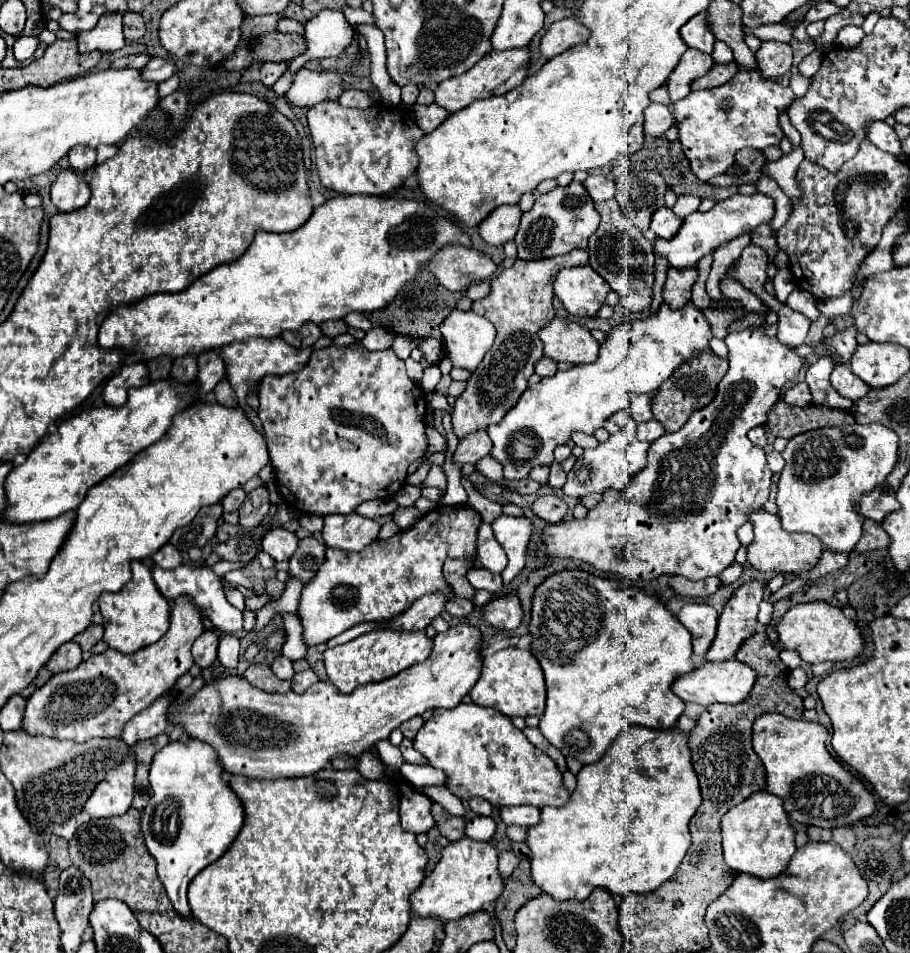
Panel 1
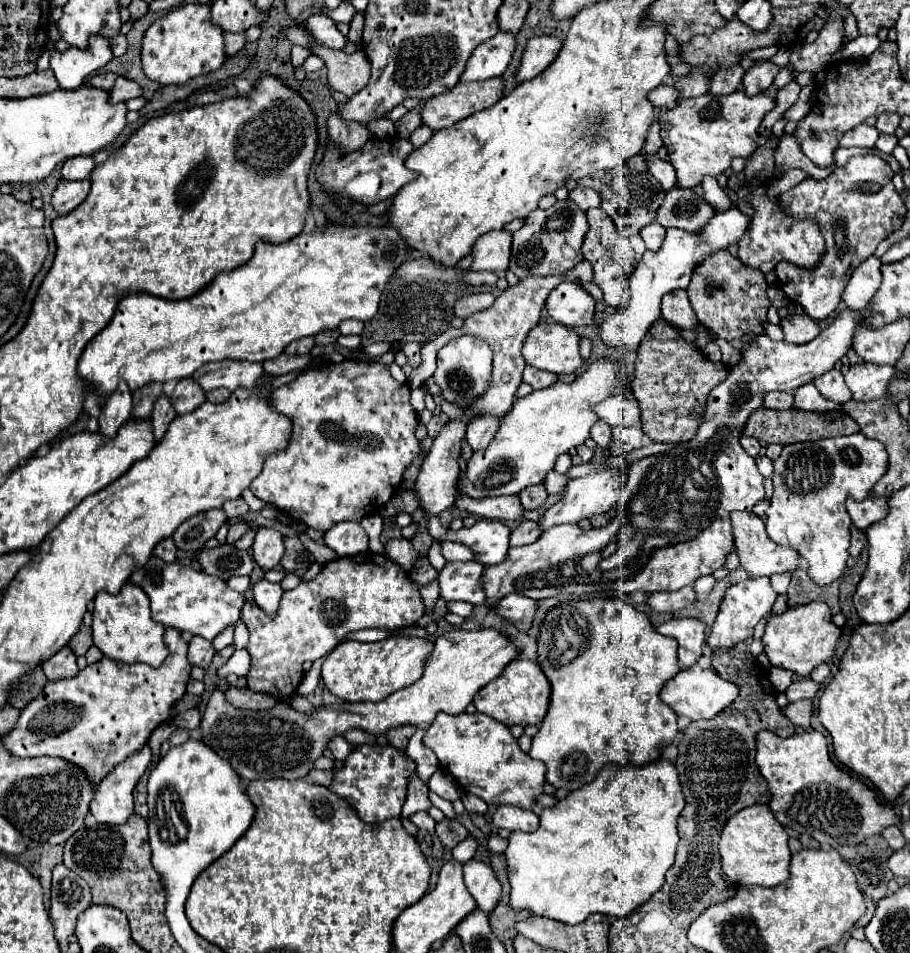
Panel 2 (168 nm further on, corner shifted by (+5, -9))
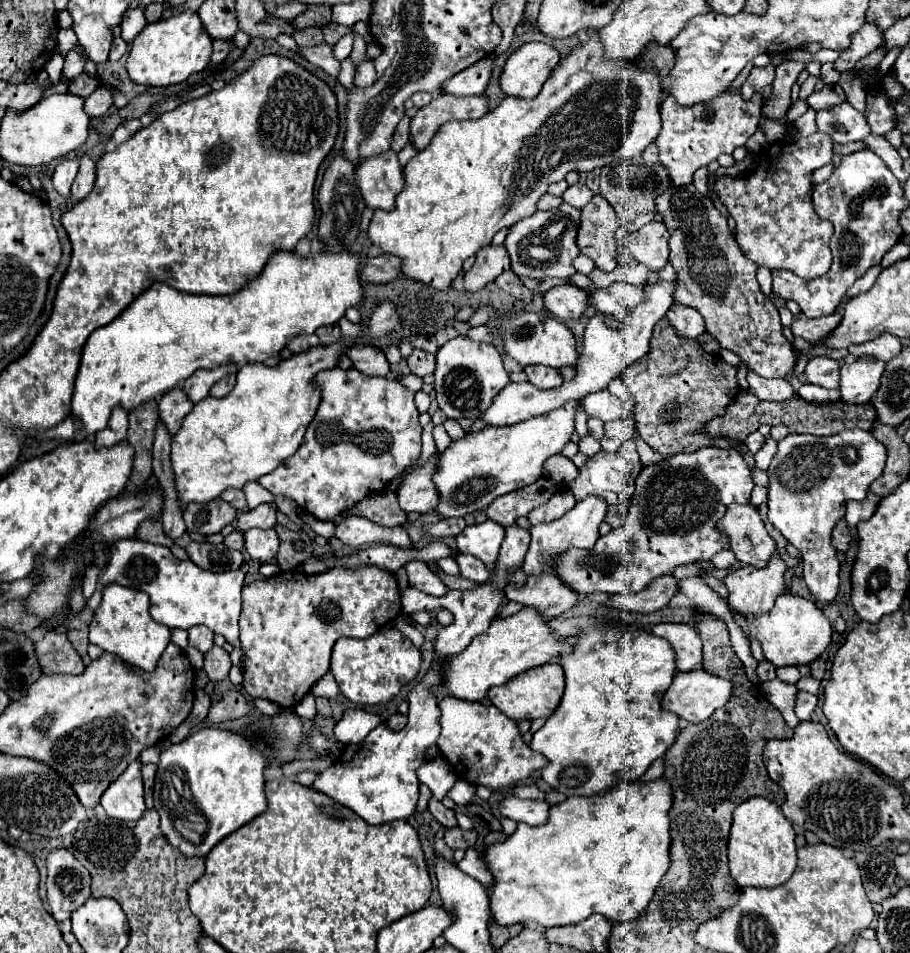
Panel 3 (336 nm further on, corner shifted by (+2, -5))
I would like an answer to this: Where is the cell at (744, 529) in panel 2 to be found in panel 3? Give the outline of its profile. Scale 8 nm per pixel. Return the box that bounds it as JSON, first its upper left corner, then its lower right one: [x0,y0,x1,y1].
[716,503,776,567]

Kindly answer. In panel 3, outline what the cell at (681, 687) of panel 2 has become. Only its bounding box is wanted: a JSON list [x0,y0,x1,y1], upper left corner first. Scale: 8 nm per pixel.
[662,669,732,723]

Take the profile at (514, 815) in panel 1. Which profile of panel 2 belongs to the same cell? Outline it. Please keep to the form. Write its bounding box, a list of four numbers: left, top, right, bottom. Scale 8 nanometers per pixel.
[493,805,539,831]

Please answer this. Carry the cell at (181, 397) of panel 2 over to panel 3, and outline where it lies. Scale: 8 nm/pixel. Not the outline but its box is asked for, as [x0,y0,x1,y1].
[158,387,192,437]

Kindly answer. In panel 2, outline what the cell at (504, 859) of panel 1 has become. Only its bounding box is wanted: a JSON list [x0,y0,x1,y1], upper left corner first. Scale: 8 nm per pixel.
[463,859,501,913]

